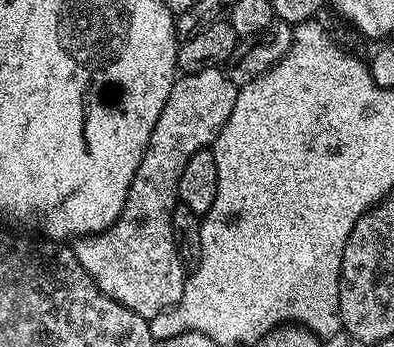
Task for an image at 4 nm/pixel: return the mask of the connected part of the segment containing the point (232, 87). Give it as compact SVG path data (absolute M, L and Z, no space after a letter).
M222 67L197 69L194 73L179 76L168 95L168 103L164 103L164 111L160 111L160 119L156 119L156 127L148 139L148 147L140 159L140 167L132 179L126 202L116 223L112 223L112 227L108 227L103 233L92 233L73 242L76 259L80 259L84 271L88 271L96 287L104 291L104 295L116 299L116 303L136 311L136 314L147 319L173 307L186 286L188 273L182 258L178 256L172 231L174 207L179 204L180 175L188 164L188 159L192 159L196 151L213 146L224 123L228 123L228 115L232 115L232 107L236 107L238 91L239 86L235 85Z

